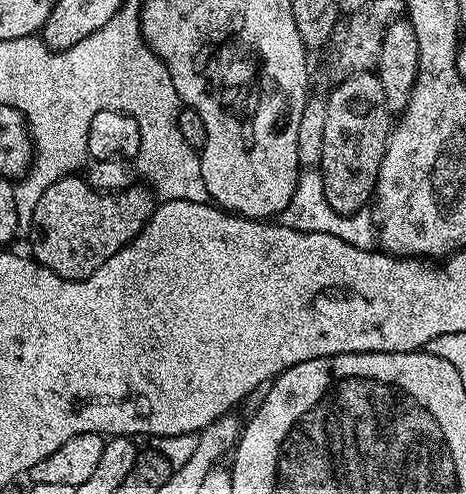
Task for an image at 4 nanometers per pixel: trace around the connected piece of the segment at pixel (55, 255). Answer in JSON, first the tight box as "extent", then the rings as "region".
{"extent":[31,174,157,279],"region":[[[78,174],[67,175],[61,181],[53,181],[49,189],[45,189],[41,201],[37,201],[37,209],[33,209],[31,218],[31,251],[35,262],[45,269],[57,273],[62,279],[87,279],[94,271],[101,269],[113,253],[117,253],[124,243],[132,243],[143,232],[143,226],[157,206],[156,196],[146,185],[132,185],[118,193],[94,191],[87,184],[86,178]]]}

